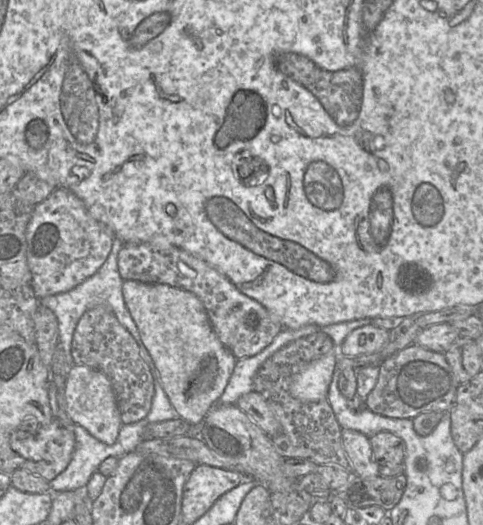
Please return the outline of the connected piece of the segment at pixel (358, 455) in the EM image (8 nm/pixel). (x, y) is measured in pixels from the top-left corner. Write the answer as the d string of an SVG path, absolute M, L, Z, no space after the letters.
M342 429L342 445L354 474L361 478L379 476L380 465L375 461L370 438L352 429Z

